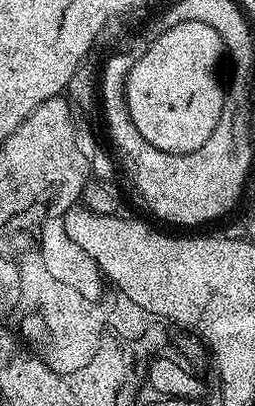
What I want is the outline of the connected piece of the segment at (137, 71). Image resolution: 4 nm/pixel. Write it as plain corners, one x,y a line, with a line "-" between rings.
181,22
176,24
176,28
168,28
168,32
164,32
164,36
160,36
153,44
146,47
144,56
140,56
134,61
134,66
126,76
126,103
128,104
128,112
132,116
132,124
136,124
140,136
144,136
144,140
148,140
148,144
152,144
152,148
160,148
164,152
172,152
173,154
187,154
199,150
212,136
216,124
222,119
224,105
224,82
222,86
221,80
218,79
218,65
221,64
222,58
224,62
224,47
216,28
203,22

